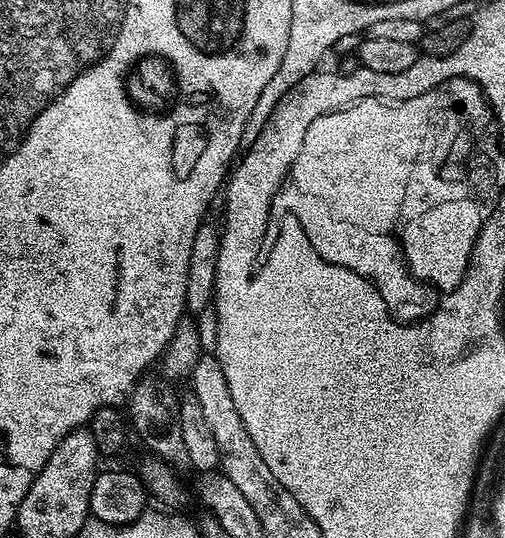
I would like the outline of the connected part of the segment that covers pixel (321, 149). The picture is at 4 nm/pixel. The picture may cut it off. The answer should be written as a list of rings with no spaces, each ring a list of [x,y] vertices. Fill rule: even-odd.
[[[452,82],[443,90],[436,91],[436,95],[432,95],[432,99],[428,99],[428,95],[424,95],[424,99],[414,97],[400,104],[367,99],[318,117],[318,121],[310,125],[312,131],[306,131],[308,139],[302,143],[304,151],[300,154],[300,163],[296,164],[296,175],[292,175],[292,183],[288,183],[288,191],[284,191],[284,197],[279,202],[281,206],[293,209],[299,219],[304,219],[304,230],[310,238],[311,247],[326,262],[349,268],[376,285],[387,314],[405,325],[432,314],[433,292],[404,268],[404,261],[398,256],[396,246],[388,242],[382,233],[389,229],[391,216],[398,213],[398,207],[404,201],[404,191],[412,187],[408,183],[420,179],[420,187],[424,187],[426,193],[436,191],[434,171],[440,169],[440,163],[448,155],[452,131],[456,131],[456,127],[452,127],[452,107],[444,103],[444,95],[463,97],[476,95],[476,91],[472,91],[468,83]],[[436,95],[440,95],[440,107],[444,107],[440,115],[436,115]]]

